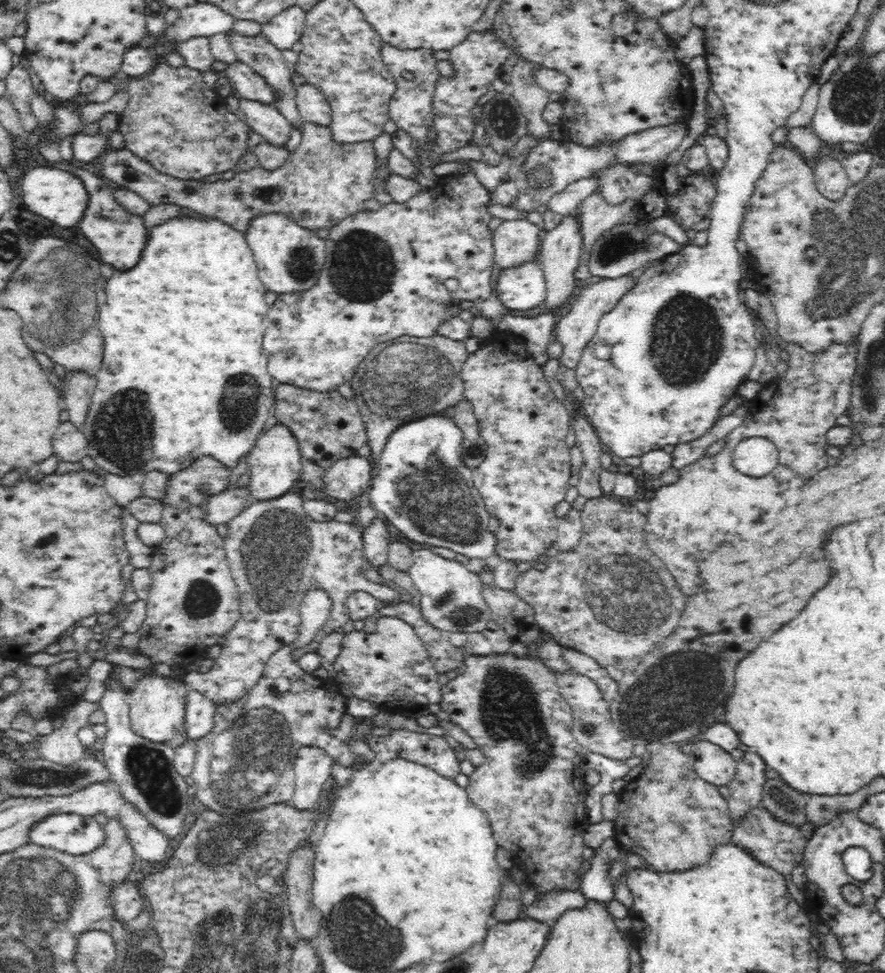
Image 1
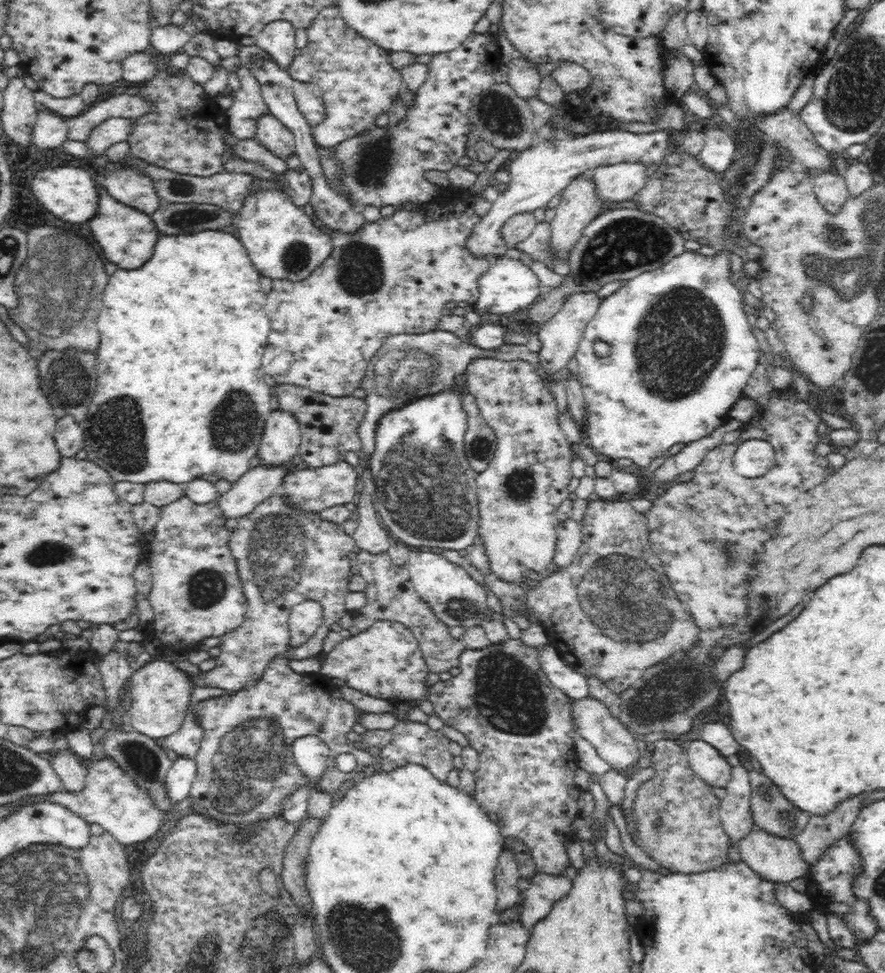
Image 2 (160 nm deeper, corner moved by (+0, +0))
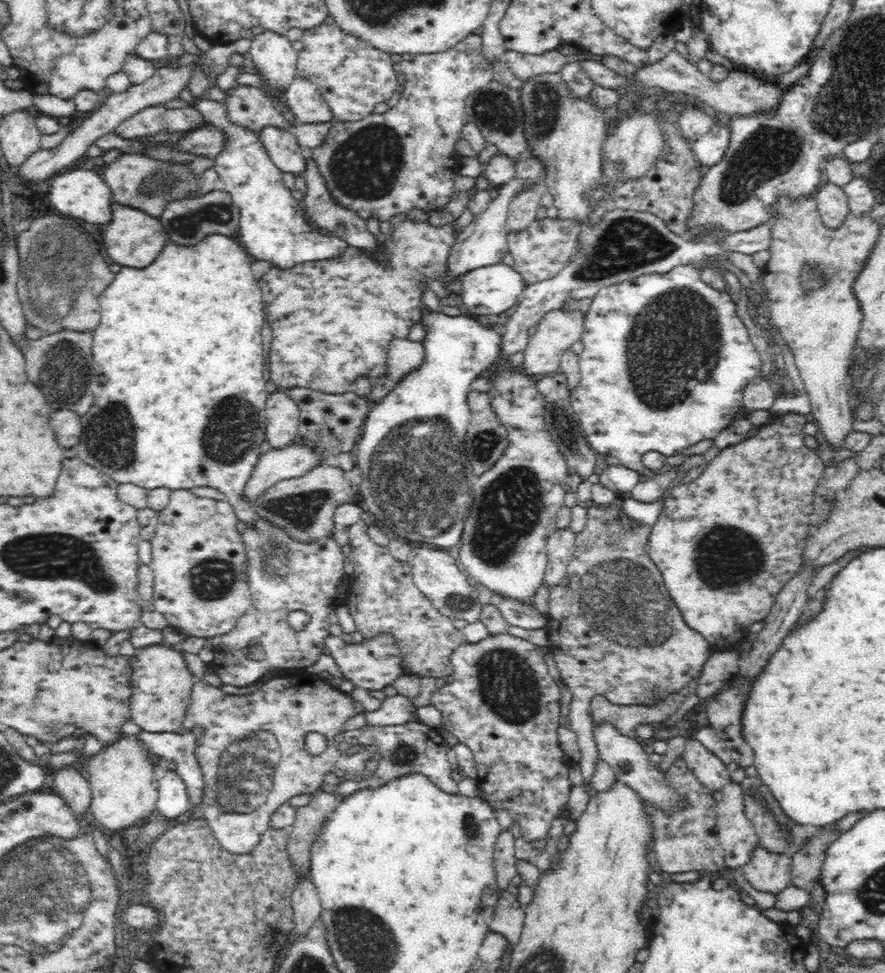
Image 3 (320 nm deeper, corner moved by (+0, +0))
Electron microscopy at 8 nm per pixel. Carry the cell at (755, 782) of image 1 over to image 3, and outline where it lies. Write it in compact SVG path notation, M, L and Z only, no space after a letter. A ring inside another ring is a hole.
M730 782L722 790L722 798L717 802L715 813L717 821L717 840L720 842L723 857L728 869L743 867L750 862L752 852L759 846L759 838L752 822L744 813L744 799L740 784Z

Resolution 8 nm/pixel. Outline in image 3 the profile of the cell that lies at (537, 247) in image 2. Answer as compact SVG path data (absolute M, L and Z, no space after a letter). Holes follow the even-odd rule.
M555 218L536 219L528 225L526 230L520 232L505 232L508 249L514 258L512 269L520 274L525 284L534 284L550 280L557 276L570 262L572 256L578 250L579 222L564 221Z

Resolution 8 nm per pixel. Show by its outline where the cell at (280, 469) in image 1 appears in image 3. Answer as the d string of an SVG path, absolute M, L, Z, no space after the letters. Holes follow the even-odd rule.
M278 388L267 396L265 413L265 435L272 448L282 448L297 440L301 416L298 405L288 397L284 388Z

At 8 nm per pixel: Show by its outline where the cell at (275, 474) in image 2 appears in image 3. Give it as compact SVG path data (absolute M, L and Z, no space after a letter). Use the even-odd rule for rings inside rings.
M294 440L282 448L272 448L259 456L244 486L242 499L250 502L277 482L304 476L312 468L325 463L322 453L302 440Z

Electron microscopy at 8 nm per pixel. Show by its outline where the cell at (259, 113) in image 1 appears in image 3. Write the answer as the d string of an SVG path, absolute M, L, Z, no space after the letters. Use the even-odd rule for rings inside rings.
M266 126L259 132L258 138L268 151L272 162L282 172L290 172L295 177L304 176L307 151L297 143L290 130Z

